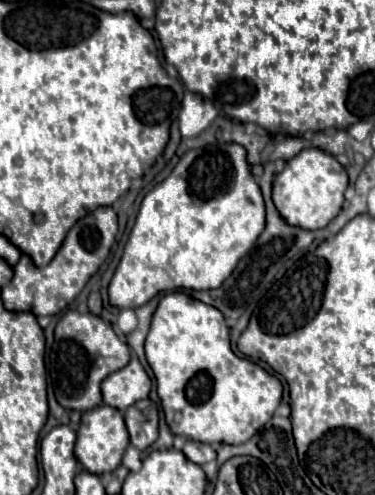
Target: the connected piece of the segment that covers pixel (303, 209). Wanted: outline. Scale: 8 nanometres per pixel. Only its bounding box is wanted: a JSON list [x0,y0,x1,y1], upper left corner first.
[273,147,349,229]

